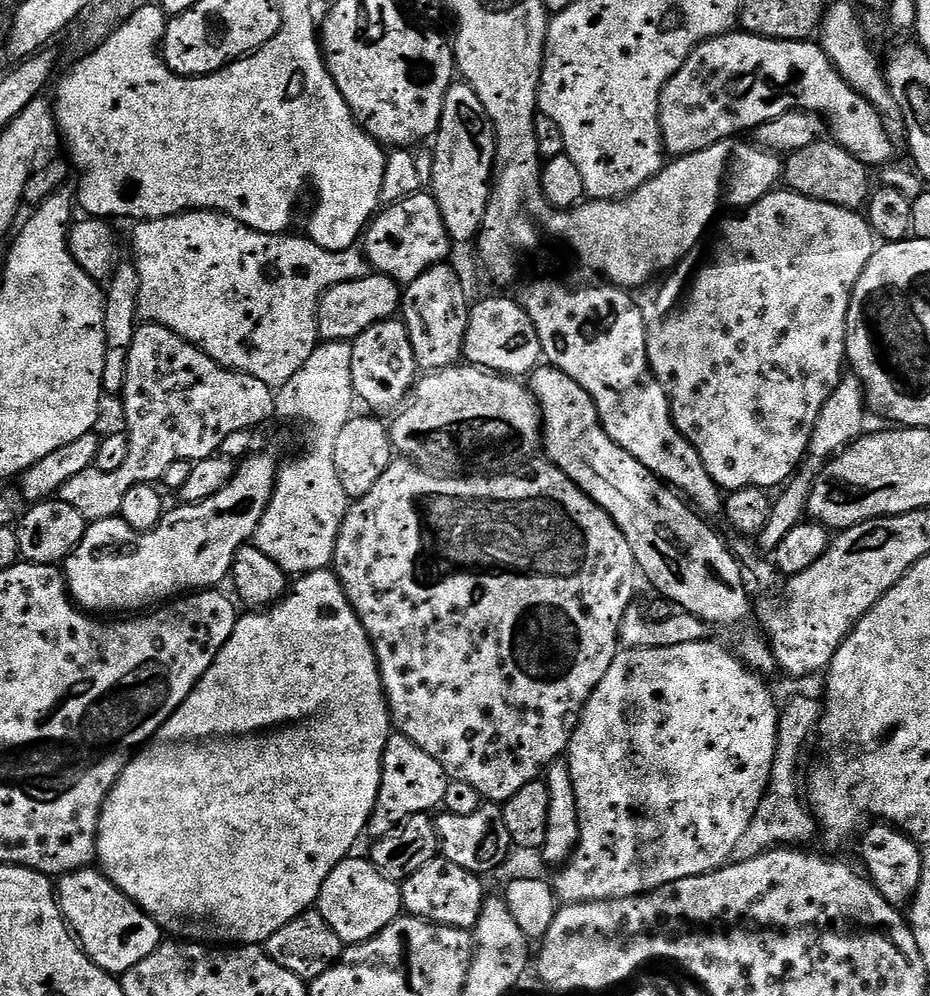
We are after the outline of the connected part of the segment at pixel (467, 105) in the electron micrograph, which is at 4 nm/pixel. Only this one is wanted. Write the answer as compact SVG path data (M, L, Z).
M466 82L453 83L442 106L440 128L434 137L433 178L430 194L442 210L453 242L475 241L484 227L488 199L492 196L496 163L496 131L474 90Z

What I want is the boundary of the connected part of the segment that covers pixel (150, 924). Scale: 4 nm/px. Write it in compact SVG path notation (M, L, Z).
M95 867L81 868L79 872L69 872L59 877L55 885L56 901L60 903L60 912L69 929L74 933L81 949L98 965L103 972L123 974L129 972L142 958L150 958L154 950L162 943L162 929L153 922L148 913L137 906L122 890L115 888L103 872Z

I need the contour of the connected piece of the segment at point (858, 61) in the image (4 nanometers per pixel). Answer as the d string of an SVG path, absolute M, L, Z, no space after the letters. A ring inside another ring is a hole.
M833 3L832 7L825 12L824 23L818 29L818 43L830 58L832 65L838 70L838 74L842 74L845 82L854 90L858 90L858 94L862 94L862 98L866 98L866 102L870 102L880 111L888 131L893 134L903 133L902 110L890 94L882 62L876 58L876 52L872 49L867 34L864 33L864 24L860 21L859 16L861 13L855 7L853 8L848 4Z

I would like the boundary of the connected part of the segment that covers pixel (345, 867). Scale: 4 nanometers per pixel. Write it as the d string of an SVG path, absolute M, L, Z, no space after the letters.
M349 858L334 866L334 870L330 870L330 878L322 882L318 910L330 930L334 930L345 945L361 944L400 919L400 884L383 876L373 866L371 859Z

